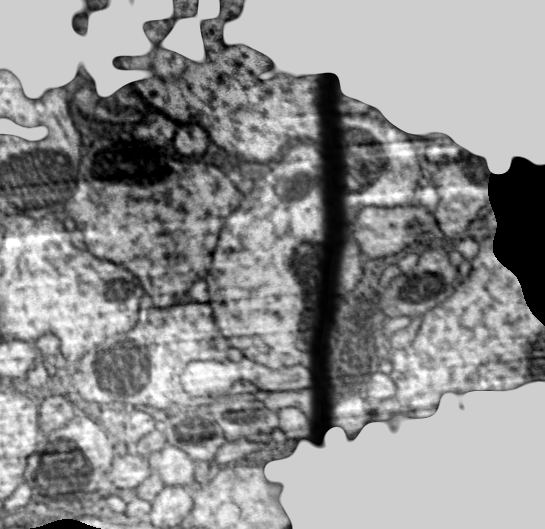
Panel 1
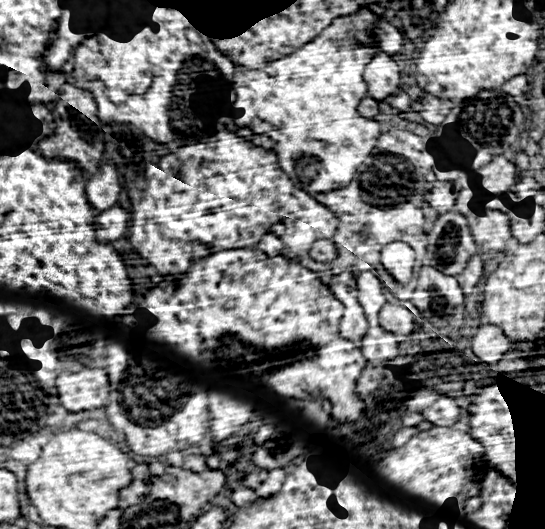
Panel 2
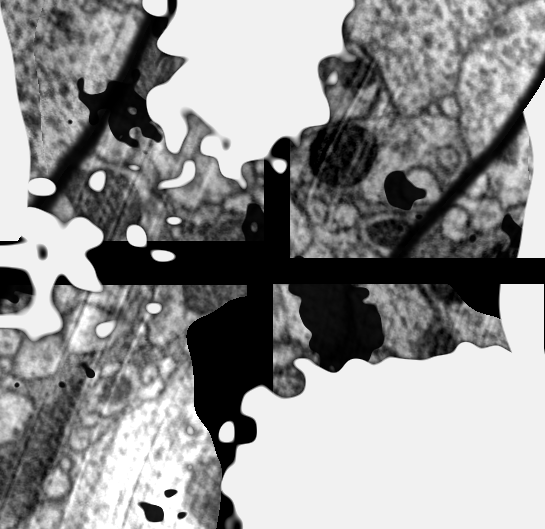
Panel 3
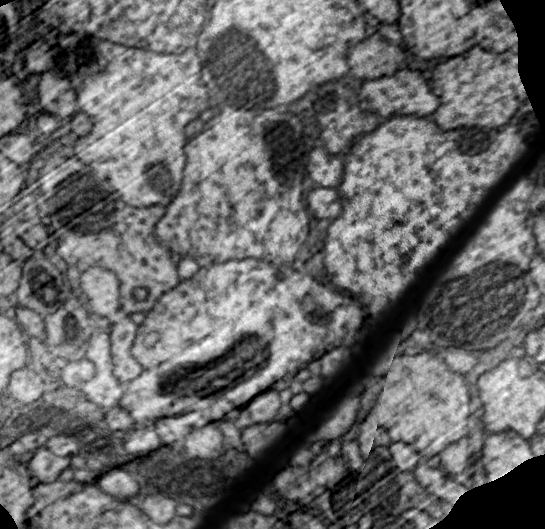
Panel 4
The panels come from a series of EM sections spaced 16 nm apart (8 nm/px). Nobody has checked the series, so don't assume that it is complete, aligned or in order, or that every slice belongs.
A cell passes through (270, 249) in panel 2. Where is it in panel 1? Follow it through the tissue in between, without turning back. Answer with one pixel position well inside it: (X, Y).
(199, 291)

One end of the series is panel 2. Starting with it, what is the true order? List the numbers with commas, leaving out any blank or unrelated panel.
2, 3, 4, 1

